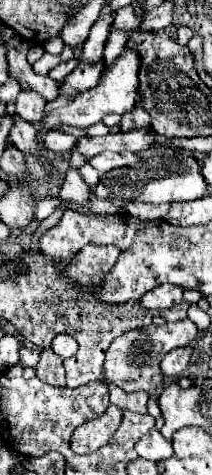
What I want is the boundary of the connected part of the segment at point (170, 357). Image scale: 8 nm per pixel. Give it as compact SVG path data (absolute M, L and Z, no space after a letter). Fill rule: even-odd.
M190 346L170 350L170 352L164 356L162 364L160 364L162 374L166 374L166 376L178 376L182 370L186 370L186 368L188 368L192 352L194 352L194 350L192 350Z

